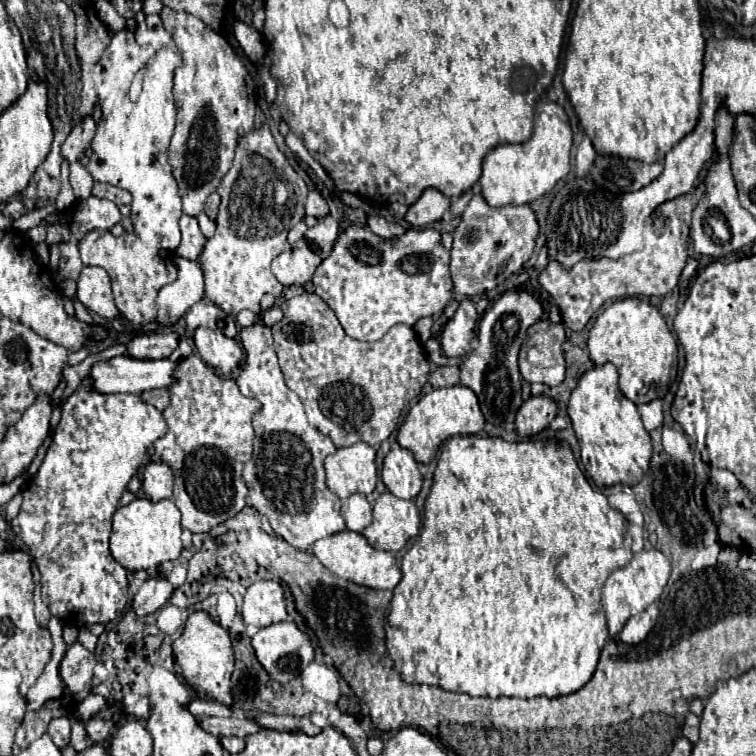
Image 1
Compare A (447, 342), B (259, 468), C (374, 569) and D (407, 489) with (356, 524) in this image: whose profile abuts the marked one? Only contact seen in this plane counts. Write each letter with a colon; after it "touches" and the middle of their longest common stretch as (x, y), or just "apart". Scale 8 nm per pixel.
A: apart
B: touches (342, 515)
C: touches (353, 531)
D: apart

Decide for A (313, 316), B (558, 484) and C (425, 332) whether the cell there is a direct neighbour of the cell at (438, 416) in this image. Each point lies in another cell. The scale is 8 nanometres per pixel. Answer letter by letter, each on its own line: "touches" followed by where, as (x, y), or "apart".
A: touches (410, 403)
B: touches (452, 437)
C: apart

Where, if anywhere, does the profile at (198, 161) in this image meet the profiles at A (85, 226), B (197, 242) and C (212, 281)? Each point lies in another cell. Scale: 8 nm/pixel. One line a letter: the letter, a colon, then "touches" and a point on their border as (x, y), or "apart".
A: apart
B: touches (189, 214)
C: touches (233, 158)

